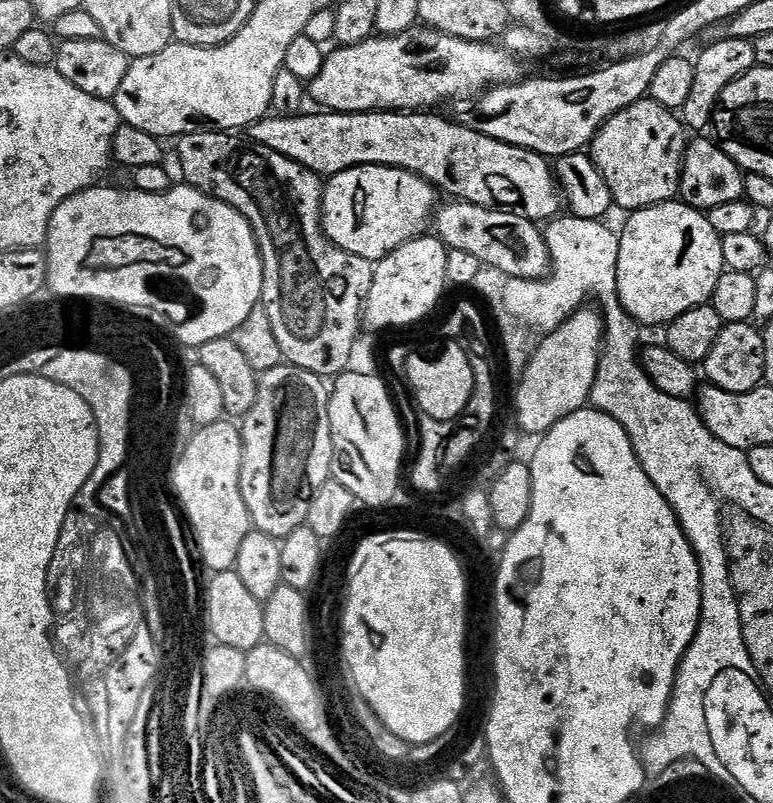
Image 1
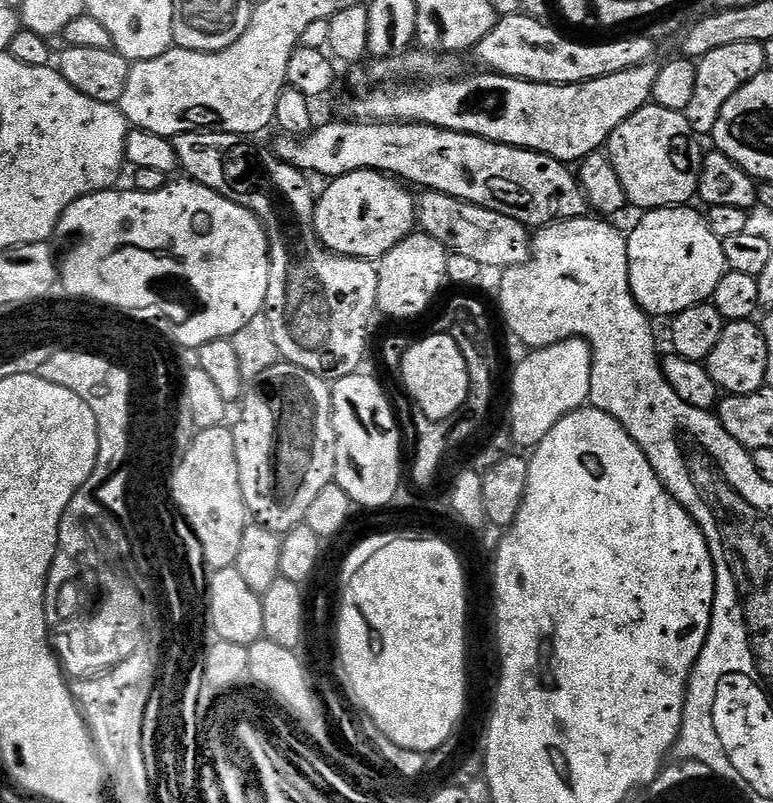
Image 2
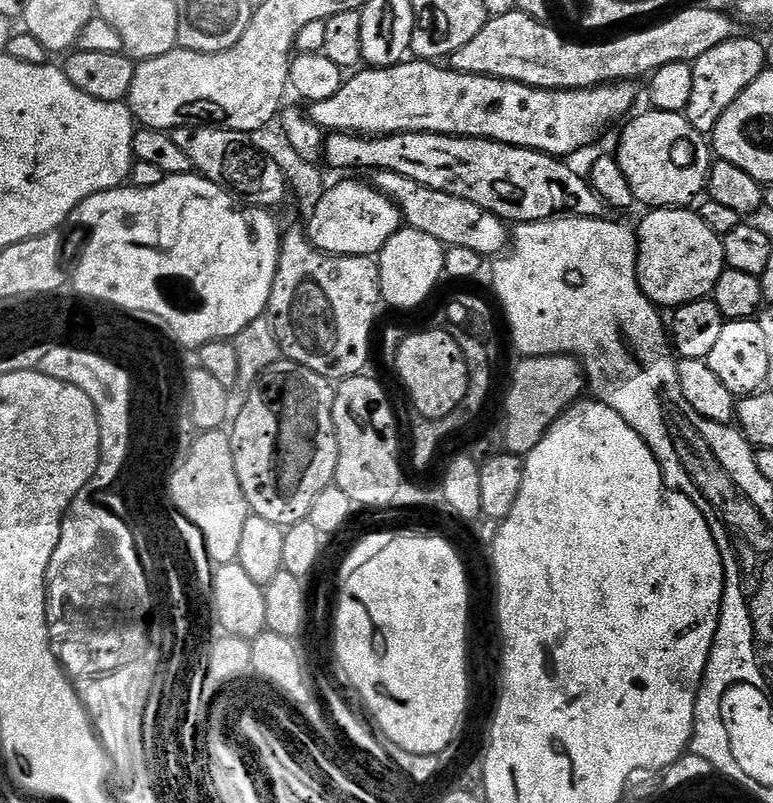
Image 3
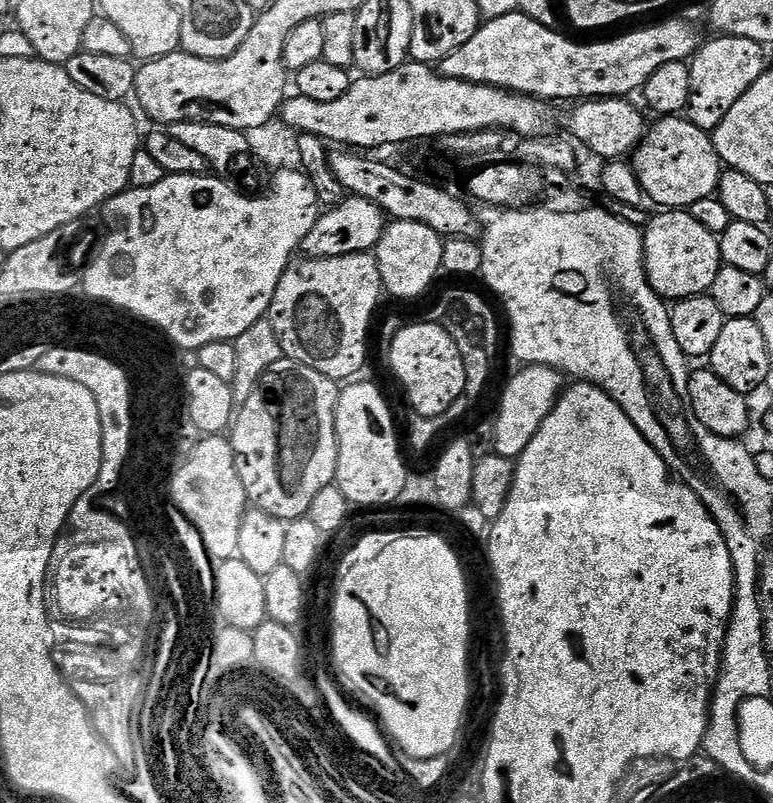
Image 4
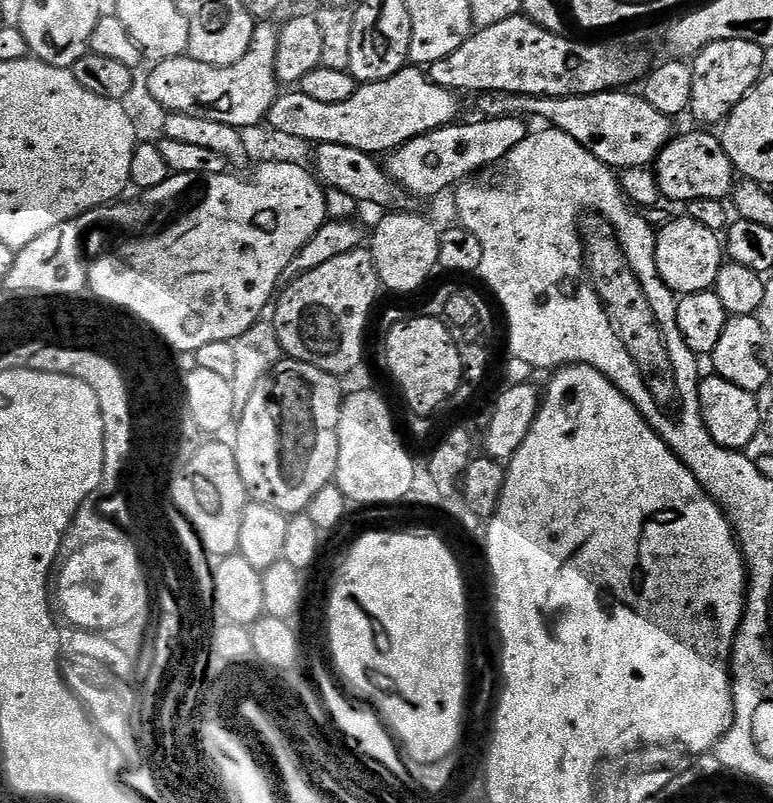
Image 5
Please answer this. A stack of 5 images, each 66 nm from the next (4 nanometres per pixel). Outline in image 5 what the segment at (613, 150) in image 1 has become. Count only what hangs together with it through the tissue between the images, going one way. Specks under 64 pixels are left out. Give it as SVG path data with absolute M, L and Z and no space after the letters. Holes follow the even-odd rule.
M708 130L696 131L700 132L673 135L654 161L656 182L665 201L687 202L698 198L727 201L734 191L734 169L726 150L720 145L719 135L711 136Z

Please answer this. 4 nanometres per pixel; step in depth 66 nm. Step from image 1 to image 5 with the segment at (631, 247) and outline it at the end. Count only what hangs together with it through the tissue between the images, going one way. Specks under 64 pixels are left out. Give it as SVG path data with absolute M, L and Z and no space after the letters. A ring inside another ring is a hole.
M687 214L669 219L656 232L656 265L662 282L673 294L689 296L715 289L720 268L726 263L725 245L717 233L706 230L702 222L694 222Z

